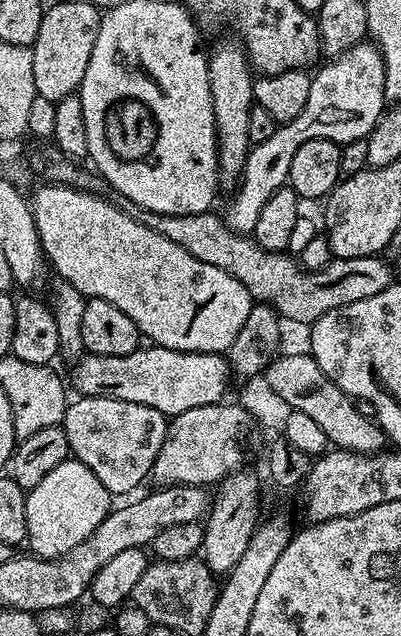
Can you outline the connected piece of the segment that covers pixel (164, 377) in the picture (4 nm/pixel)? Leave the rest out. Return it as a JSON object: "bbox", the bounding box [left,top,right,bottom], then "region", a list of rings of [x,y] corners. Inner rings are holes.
{"bbox":[72,345,232,418],"region":[[[148,345],[124,356],[85,354],[75,362],[72,381],[81,397],[110,397],[154,407],[173,418],[194,407],[219,404],[232,376],[227,360],[216,353],[178,352]]]}

